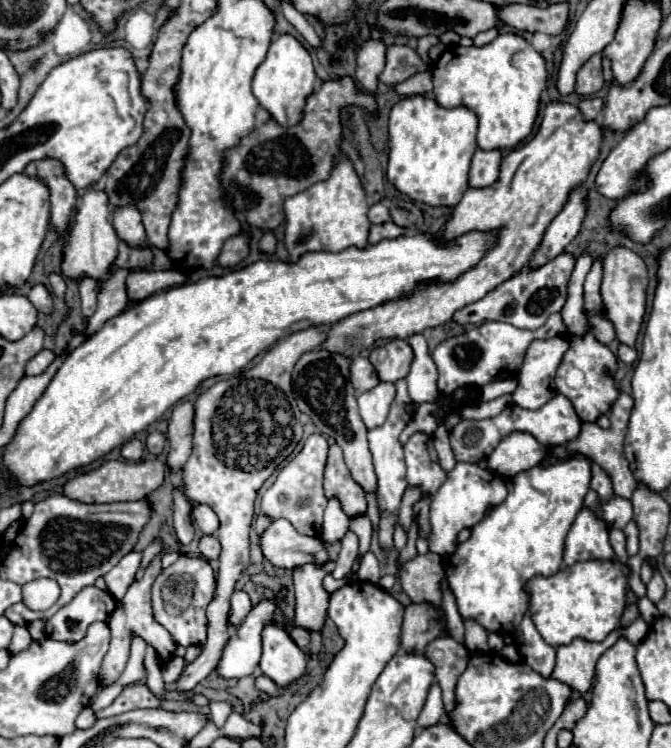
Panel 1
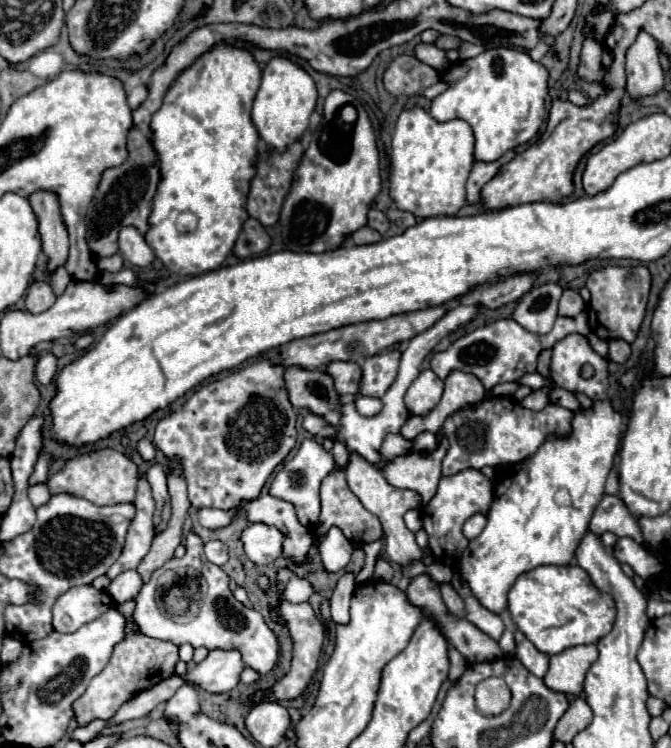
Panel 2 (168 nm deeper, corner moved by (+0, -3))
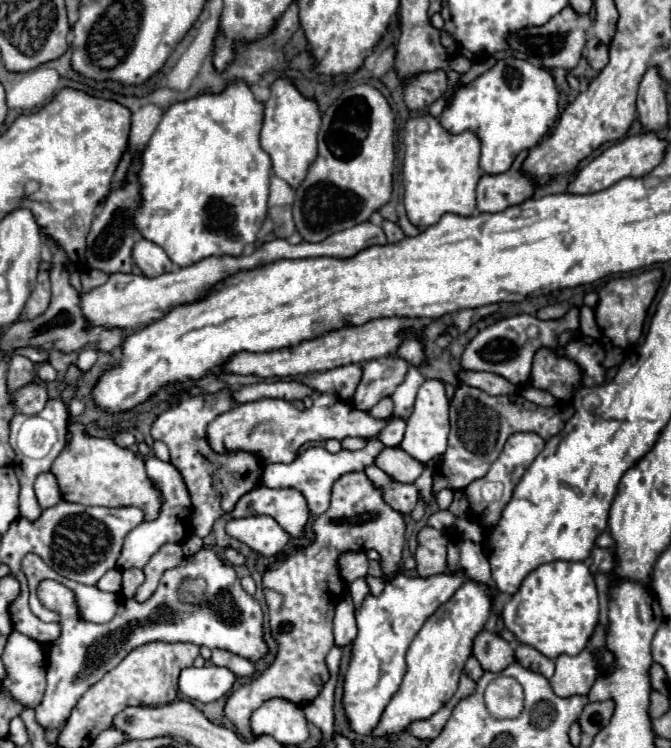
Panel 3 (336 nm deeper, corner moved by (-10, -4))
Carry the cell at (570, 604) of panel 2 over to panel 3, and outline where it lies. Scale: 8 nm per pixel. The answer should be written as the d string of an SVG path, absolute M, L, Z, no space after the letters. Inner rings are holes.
M556 560L542 564L530 572L520 590L502 606L500 618L504 628L510 630L518 644L536 648L546 658L554 660L560 654L578 654L586 648L594 626L598 624L600 602L594 578L584 562Z

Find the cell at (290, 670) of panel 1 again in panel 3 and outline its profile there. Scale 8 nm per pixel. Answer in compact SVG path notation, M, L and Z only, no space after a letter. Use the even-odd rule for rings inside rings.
M202 548L200 552L186 556L176 568L166 570L160 578L158 590L144 604L124 600L116 616L106 624L82 620L74 592L56 580L42 580L38 584L38 600L48 610L58 610L62 628L62 634L48 652L48 686L44 700L36 708L36 722L42 728L60 728L60 722L64 724L64 720L68 720L76 702L92 684L96 684L108 670L118 666L134 648L154 640L192 642L196 646L204 644L208 648L222 648L240 654L248 660L258 660L266 654L260 604L242 590L234 566L222 560L210 548ZM190 578L206 580L206 600L200 604L188 604L180 598L180 584Z

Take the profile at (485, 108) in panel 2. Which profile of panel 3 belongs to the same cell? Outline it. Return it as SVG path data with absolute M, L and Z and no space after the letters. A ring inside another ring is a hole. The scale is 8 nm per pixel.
M506 58L498 60L486 74L462 86L450 106L438 118L442 128L450 134L464 130L474 132L482 142L480 168L486 174L506 172L522 150L534 148L540 138L554 126L558 118L558 90L556 82L544 68L526 60Z

